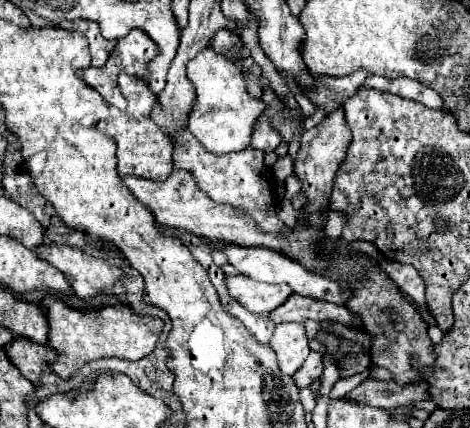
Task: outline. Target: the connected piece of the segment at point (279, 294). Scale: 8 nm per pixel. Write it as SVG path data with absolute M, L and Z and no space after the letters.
M246 275L226 277L226 287L228 287L228 293L238 303L242 303L248 311L262 313L262 315L268 315L272 309L282 305L282 301L286 301L292 293L288 285L260 283Z

